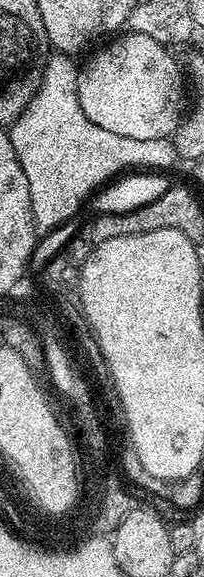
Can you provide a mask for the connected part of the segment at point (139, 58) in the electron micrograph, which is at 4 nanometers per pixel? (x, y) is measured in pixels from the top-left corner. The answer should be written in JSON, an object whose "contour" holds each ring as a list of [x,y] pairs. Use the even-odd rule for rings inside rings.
{"contour":[[[123,32],[103,45],[98,47],[100,50],[87,63],[82,63],[79,72],[77,96],[81,100],[81,112],[85,112],[85,116],[89,116],[93,124],[98,124],[100,128],[106,128],[117,136],[129,136],[129,140],[170,139],[185,113],[185,74],[181,69],[181,62],[171,55],[174,53],[168,47],[153,40],[153,36]]]}

